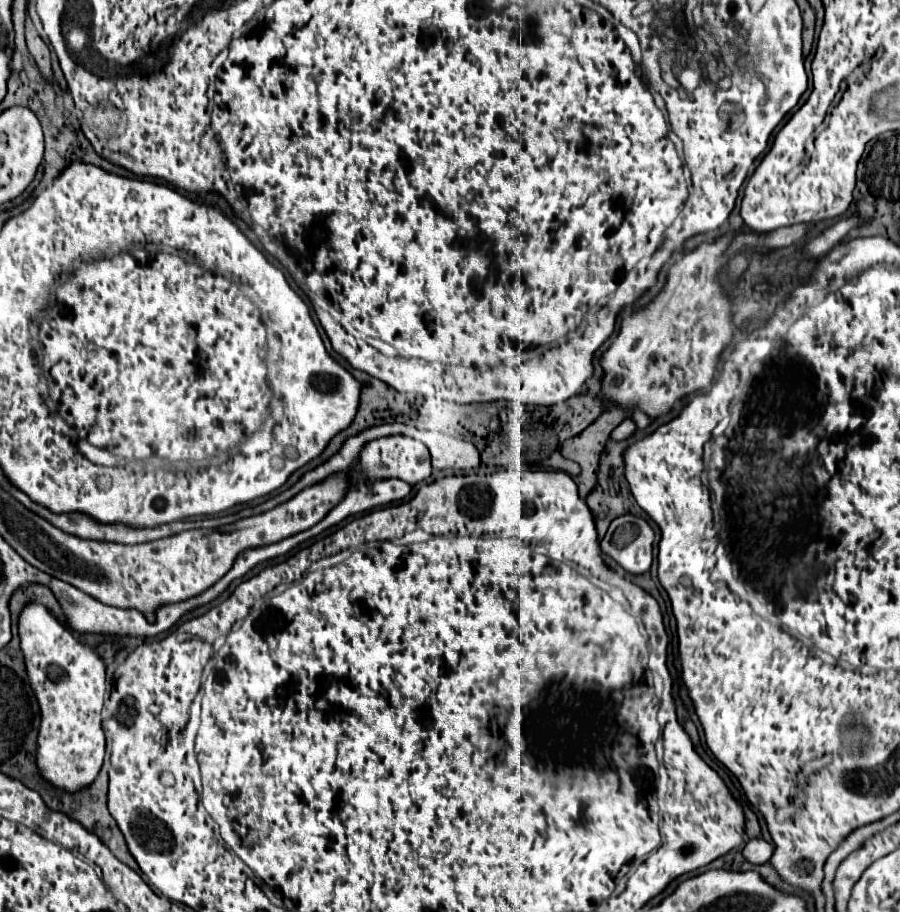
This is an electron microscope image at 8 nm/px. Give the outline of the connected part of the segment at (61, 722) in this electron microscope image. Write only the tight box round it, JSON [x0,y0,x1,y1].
[17,603,105,793]

